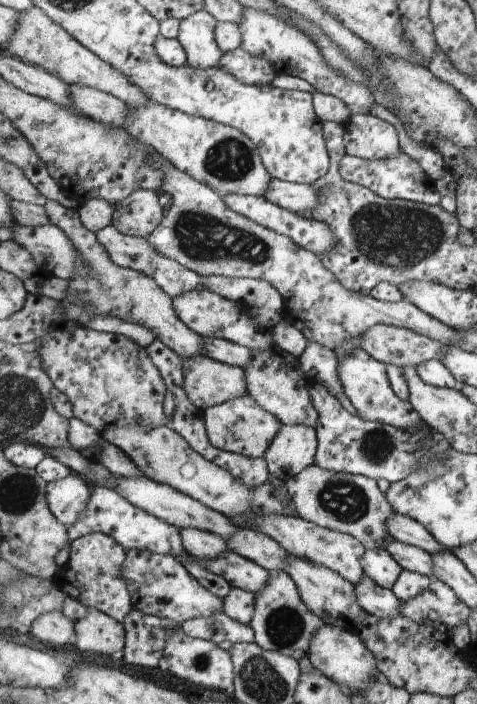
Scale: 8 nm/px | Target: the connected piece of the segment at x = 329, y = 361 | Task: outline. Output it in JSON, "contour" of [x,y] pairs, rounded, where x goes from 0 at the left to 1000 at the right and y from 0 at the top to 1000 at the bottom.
{"contour":[[[648,487],[625,511],[631,514],[633,528],[639,528],[654,545],[679,547],[702,563],[723,560],[709,531],[711,509],[702,499],[667,487]]]}

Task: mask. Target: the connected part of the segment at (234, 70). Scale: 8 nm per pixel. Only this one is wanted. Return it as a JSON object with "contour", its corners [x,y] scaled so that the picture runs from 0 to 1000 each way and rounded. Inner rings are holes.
{"contour":[[[505,68],[472,75],[459,88],[459,95],[461,99],[474,101],[478,105],[488,107],[493,112],[499,112],[501,116],[518,121],[568,121],[568,116],[583,107],[568,88],[556,82],[528,80],[520,72]]]}

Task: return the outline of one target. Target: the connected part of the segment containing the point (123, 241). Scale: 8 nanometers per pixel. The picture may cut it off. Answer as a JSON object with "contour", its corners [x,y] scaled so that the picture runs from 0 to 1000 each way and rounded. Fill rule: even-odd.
{"contour":[[[237,318],[205,331],[208,345],[229,358],[233,368],[252,378],[275,381],[321,395],[363,425],[428,409],[415,388],[382,378],[371,369],[335,361],[310,338],[256,332]]]}

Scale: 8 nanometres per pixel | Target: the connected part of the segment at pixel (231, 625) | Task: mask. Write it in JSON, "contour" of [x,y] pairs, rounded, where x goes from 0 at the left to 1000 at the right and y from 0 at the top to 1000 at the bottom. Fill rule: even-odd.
{"contour":[[[468,869],[436,878],[392,881],[384,886],[384,895],[392,895],[392,902],[403,906],[447,911],[449,915],[463,915],[474,909],[505,915],[535,912],[535,898],[524,888],[505,886]]]}

